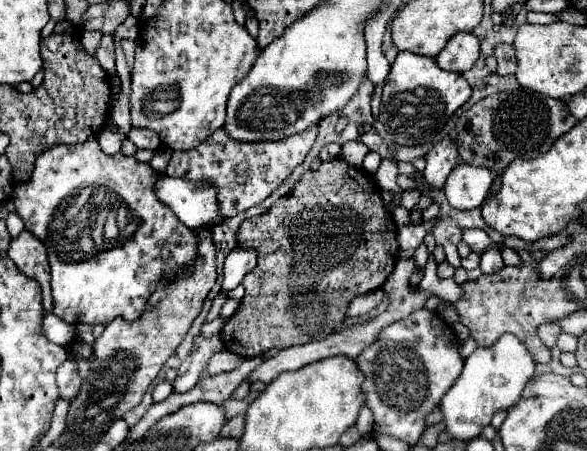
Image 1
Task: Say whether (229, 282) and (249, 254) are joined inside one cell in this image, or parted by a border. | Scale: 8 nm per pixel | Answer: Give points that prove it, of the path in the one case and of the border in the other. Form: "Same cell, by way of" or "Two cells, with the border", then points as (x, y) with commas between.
Same cell, by way of (237, 270)

